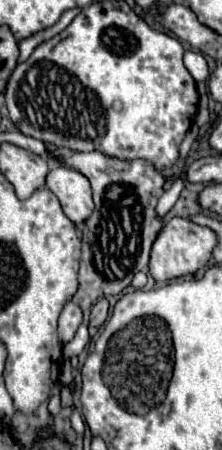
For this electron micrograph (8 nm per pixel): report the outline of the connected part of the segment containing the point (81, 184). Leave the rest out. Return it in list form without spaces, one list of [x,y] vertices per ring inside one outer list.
[[[55,165],[45,185],[57,195],[63,213],[73,223],[83,223],[91,211],[93,211],[93,199],[91,199],[91,185],[85,175],[79,175],[79,171],[67,167],[67,165]]]

